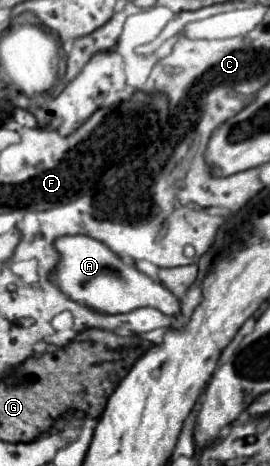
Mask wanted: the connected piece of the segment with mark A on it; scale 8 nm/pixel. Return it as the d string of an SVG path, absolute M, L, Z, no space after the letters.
M74 235L74 237L60 237L56 241L56 249L60 253L60 263L52 279L70 299L78 303L86 301L92 309L112 315L128 313L140 307L154 307L168 317L180 315L180 301L176 295L172 295L164 285L150 281L136 267L124 263L104 243L86 235Z

